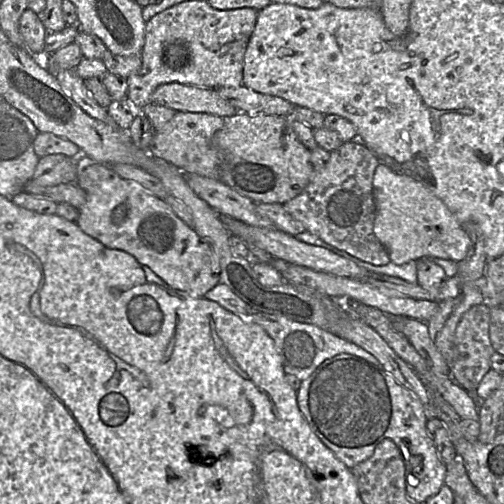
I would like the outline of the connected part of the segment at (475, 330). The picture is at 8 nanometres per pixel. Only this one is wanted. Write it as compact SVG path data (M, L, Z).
M485 303L472 306L457 324L454 344L457 357L450 365L451 378L466 391L476 390L482 378L491 369L491 357L495 353L489 337L490 306Z

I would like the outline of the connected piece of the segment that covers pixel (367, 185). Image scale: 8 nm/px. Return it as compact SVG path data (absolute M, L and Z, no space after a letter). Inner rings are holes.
M360 140L344 142L330 152L323 168L313 172L303 192L285 202L283 207L301 221L306 230L326 243L370 264L386 265L391 261L389 253L374 233L376 203L373 178L380 163L379 158Z

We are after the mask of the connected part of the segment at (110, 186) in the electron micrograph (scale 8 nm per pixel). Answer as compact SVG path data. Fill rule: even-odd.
M85 156L79 160L79 171L76 184L86 192L86 202L79 208L79 217L76 224L83 232L101 242L111 249L123 250L136 258L136 260L149 267L171 288L187 292L193 297L204 295L220 282L221 267L219 257L212 246L201 238L195 229L179 218L171 207L163 200L143 188L139 183L119 177L111 168ZM125 204L127 216L120 224L112 222L114 209Z

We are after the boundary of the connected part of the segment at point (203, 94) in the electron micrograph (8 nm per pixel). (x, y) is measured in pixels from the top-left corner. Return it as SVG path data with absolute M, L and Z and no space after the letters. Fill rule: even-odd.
M177 82L159 85L151 102L172 108L176 112L200 112L230 117L237 109L222 98L216 89L186 85Z

